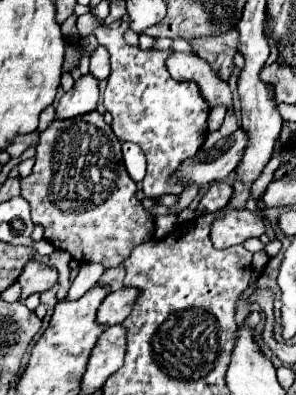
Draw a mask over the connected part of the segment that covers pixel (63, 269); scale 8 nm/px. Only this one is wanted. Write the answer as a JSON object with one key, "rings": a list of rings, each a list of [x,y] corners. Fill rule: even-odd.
{"rings":[[[56,249],[50,255],[49,259],[49,264],[58,271],[58,281],[63,284],[63,287],[59,287],[58,292],[56,292],[56,298],[58,298],[58,302],[60,302],[60,300],[64,300],[64,298],[67,297],[68,290],[71,285],[69,268],[71,256],[68,254],[68,252]]]}

